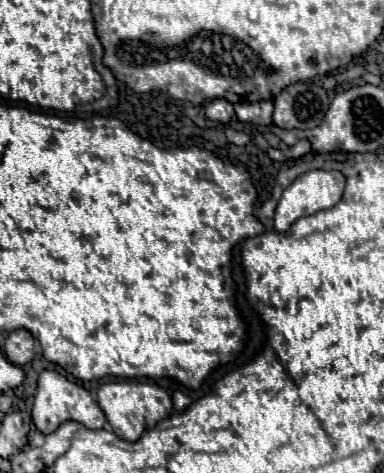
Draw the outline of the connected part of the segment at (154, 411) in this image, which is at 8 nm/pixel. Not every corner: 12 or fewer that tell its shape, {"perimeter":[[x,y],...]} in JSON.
{"perimeter":[[111,381],[97,391],[113,431],[139,439],[173,411],[153,381]]}

